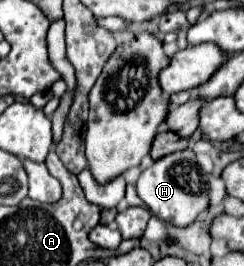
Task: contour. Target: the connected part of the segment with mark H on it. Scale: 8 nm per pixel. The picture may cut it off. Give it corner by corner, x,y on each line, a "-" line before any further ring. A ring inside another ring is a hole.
193,150
173,152
165,158
159,158
153,166
141,172
137,180
137,194
145,202
145,206
163,222
171,226
191,226
199,214
203,214
209,206
209,184
201,174
201,168
193,160

